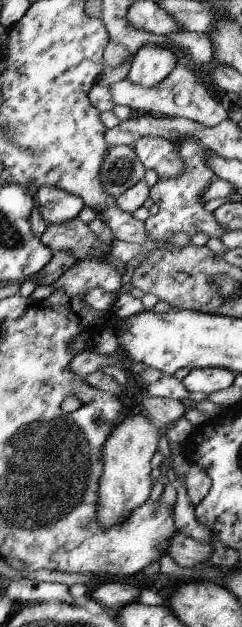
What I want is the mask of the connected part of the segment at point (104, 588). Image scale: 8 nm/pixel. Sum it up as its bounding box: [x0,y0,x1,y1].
[88,579,140,609]

